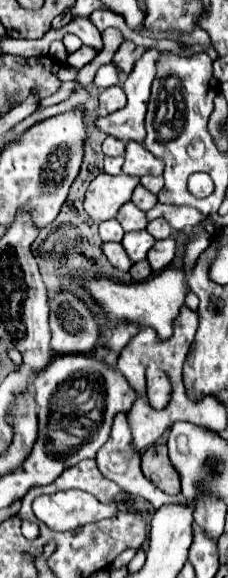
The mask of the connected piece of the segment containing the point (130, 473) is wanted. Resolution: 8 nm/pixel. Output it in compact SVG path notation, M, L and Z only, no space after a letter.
M116 415L114 417L114 423L112 423L112 431L110 431L110 439L100 447L98 455L96 455L96 463L98 463L98 469L102 471L104 477L112 479L114 483L118 483L124 491L128 491L132 497L142 497L146 501L152 503L152 507L162 507L164 503L176 503L176 499L180 499L180 495L176 497L170 497L166 493L162 493L158 487L154 487L140 471L140 453L132 451L130 447L130 431L128 431L128 423L126 423L126 415Z

